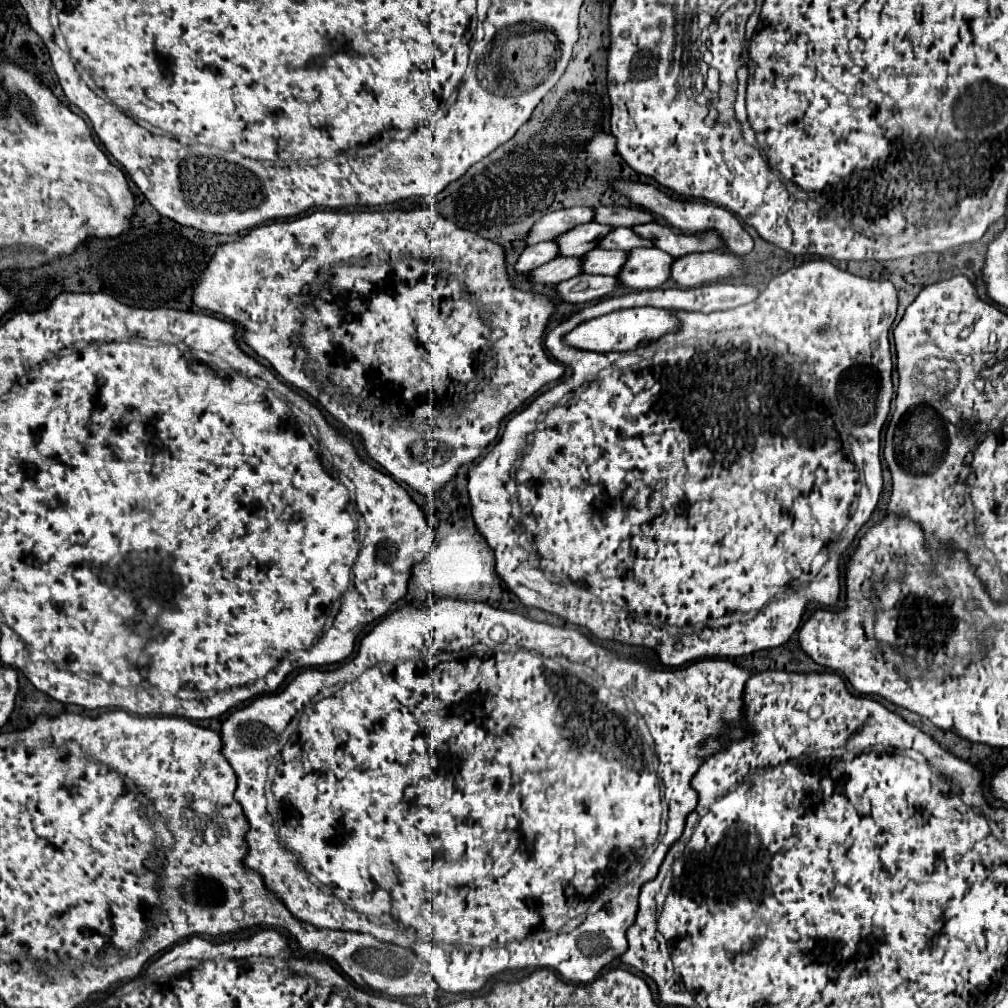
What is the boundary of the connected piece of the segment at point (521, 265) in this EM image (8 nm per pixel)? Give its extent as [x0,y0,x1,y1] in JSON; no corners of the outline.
[513,242,557,274]

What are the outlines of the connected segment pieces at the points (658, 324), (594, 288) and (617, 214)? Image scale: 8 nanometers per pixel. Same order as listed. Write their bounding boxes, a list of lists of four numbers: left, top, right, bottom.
[[563,306,679,352],[555,274,619,304],[593,206,653,228]]

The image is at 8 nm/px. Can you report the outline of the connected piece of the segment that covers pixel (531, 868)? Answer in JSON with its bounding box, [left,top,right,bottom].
[221,598,751,994]

